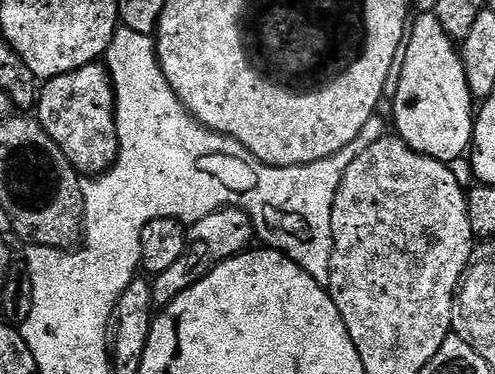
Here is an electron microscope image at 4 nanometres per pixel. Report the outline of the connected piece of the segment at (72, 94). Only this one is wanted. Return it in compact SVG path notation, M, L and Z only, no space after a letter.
M102 63L86 64L69 74L46 81L37 92L37 119L79 174L102 174L119 156L119 135L115 130L115 88L111 85L110 72Z

